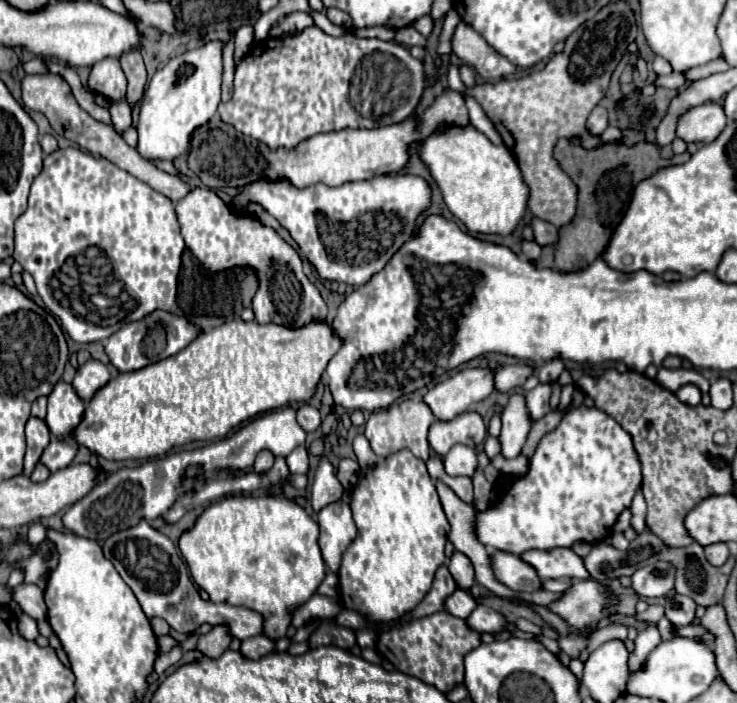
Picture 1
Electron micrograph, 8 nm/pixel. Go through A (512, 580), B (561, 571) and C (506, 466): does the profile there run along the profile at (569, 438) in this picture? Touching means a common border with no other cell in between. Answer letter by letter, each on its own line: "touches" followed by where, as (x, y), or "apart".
A: touches (505, 551)
B: touches (545, 550)
C: touches (525, 472)

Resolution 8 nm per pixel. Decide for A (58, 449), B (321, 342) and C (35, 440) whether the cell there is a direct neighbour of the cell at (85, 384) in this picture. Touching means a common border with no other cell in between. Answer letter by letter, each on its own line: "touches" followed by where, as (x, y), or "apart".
A: apart
B: touches (98, 389)
C: apart

